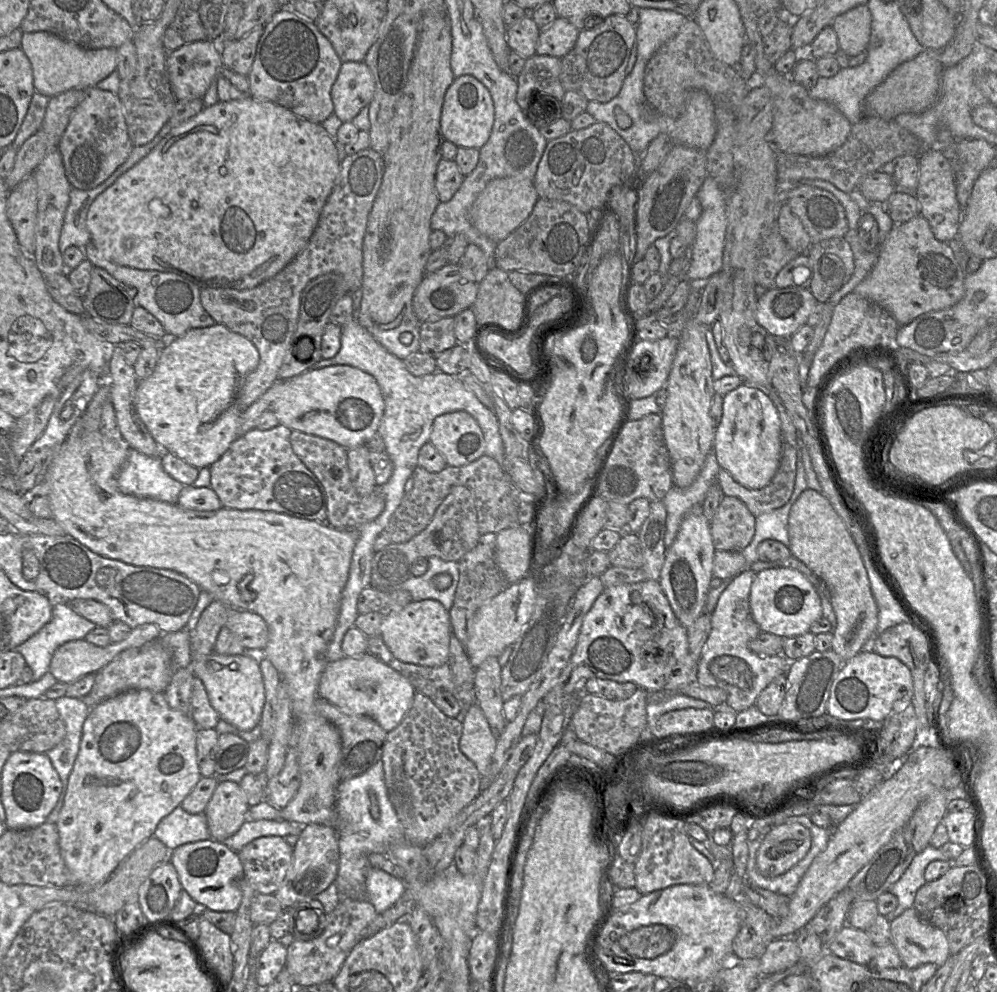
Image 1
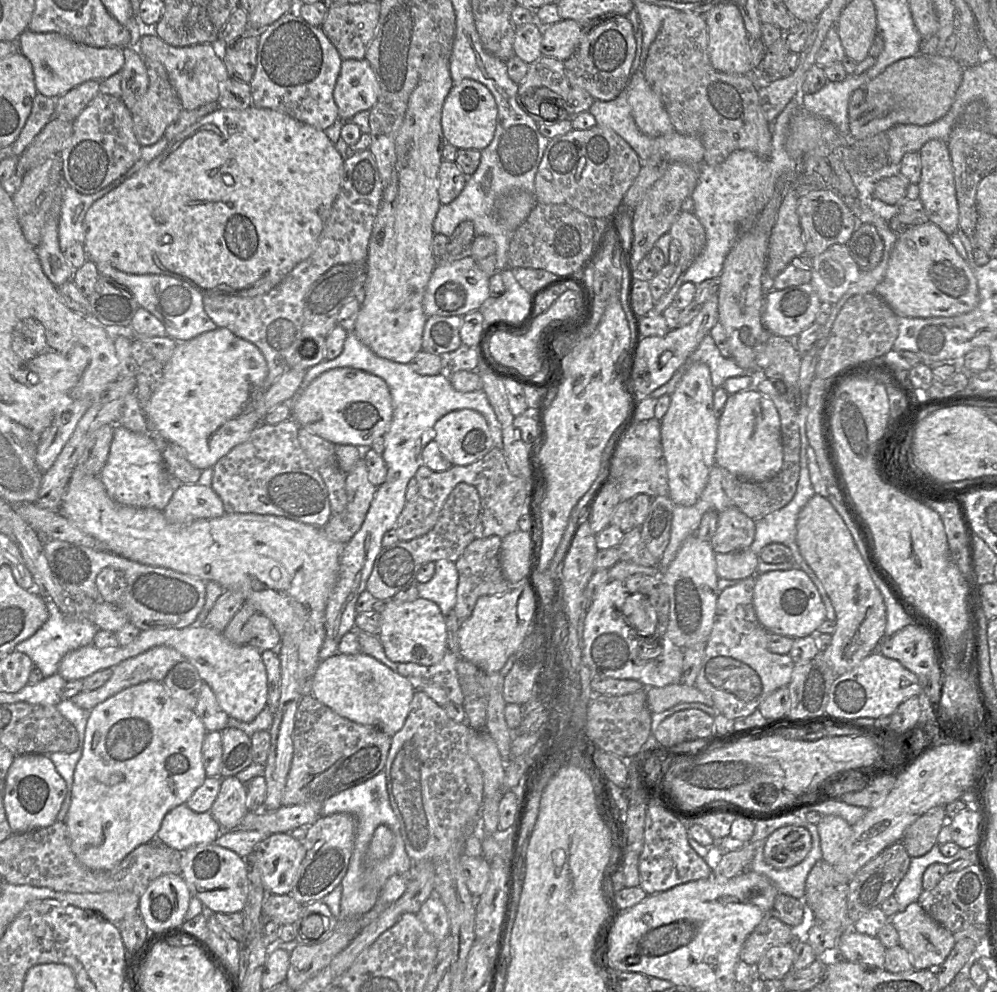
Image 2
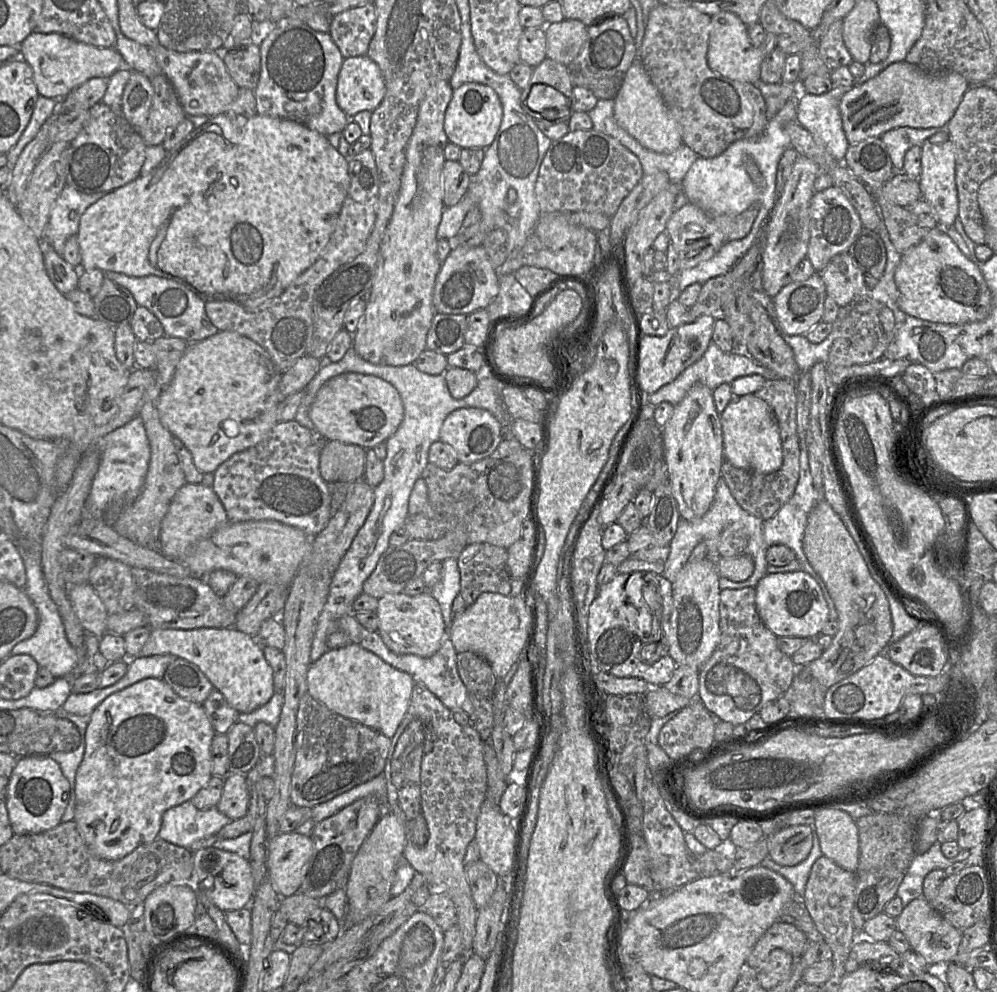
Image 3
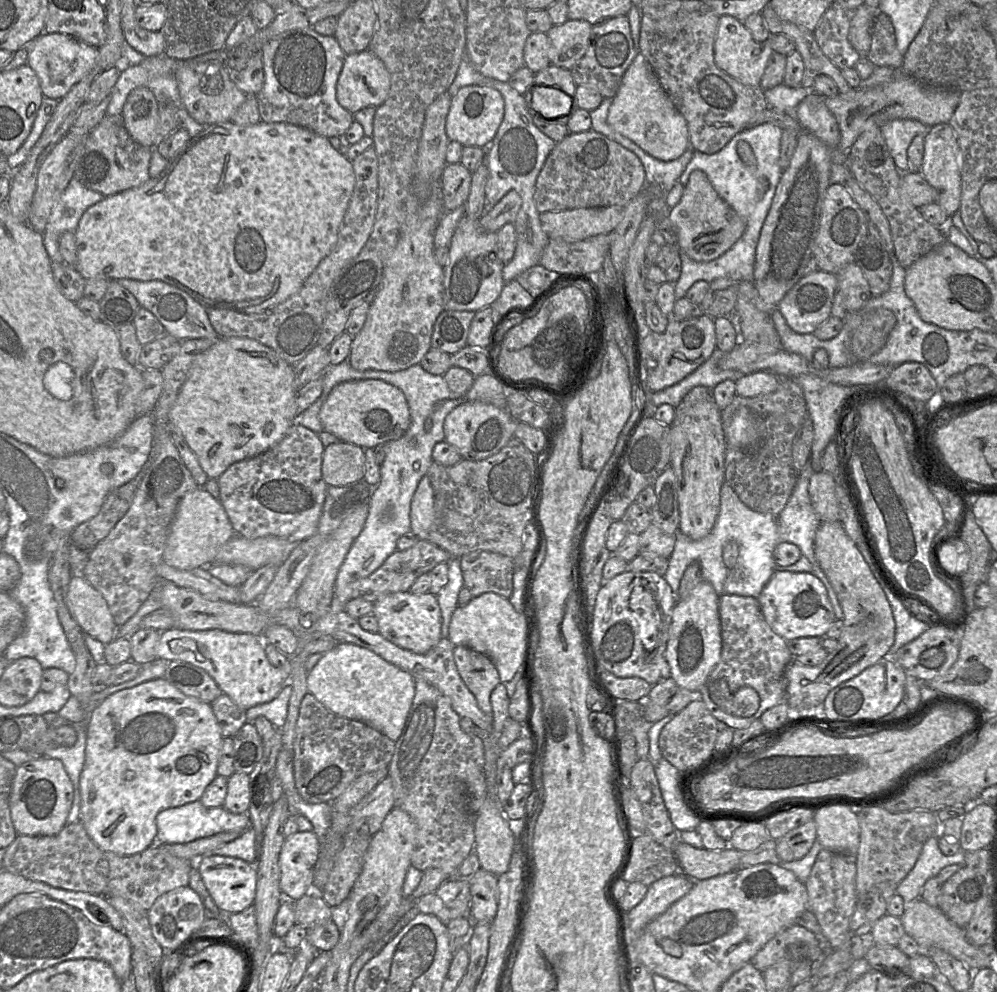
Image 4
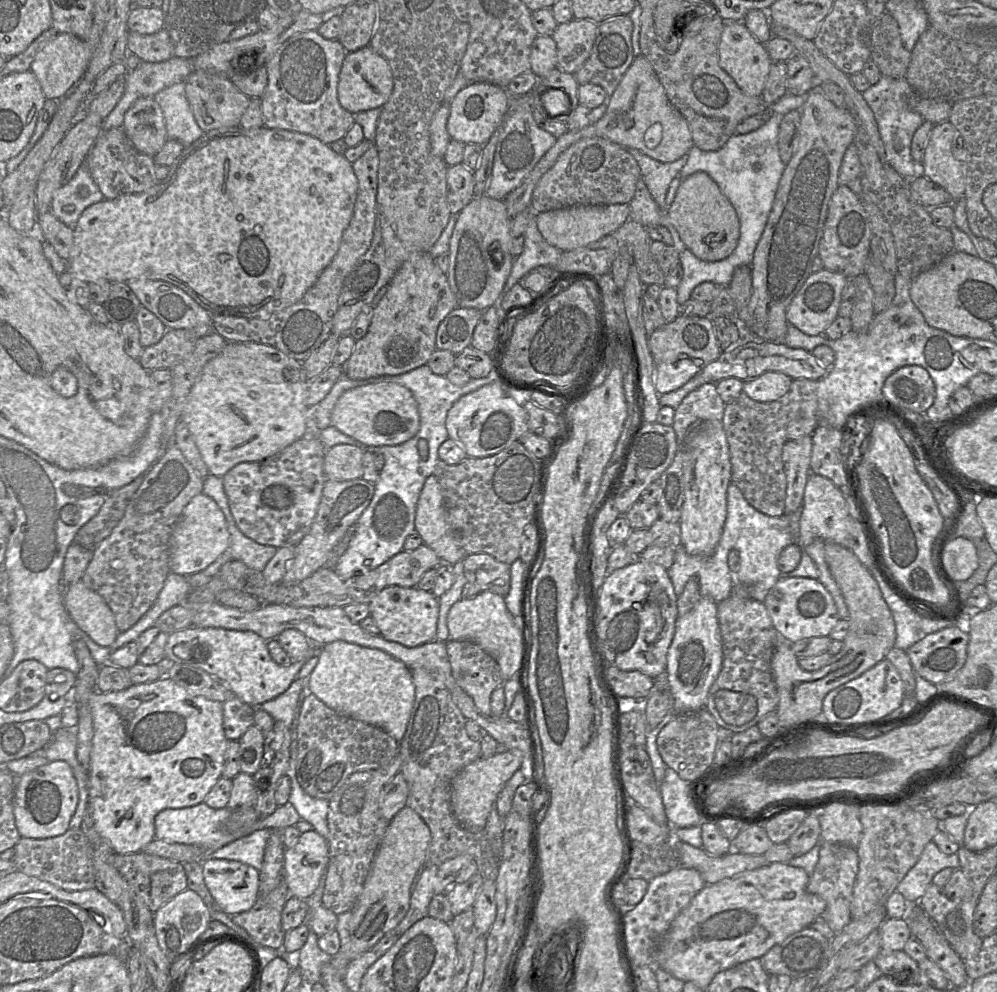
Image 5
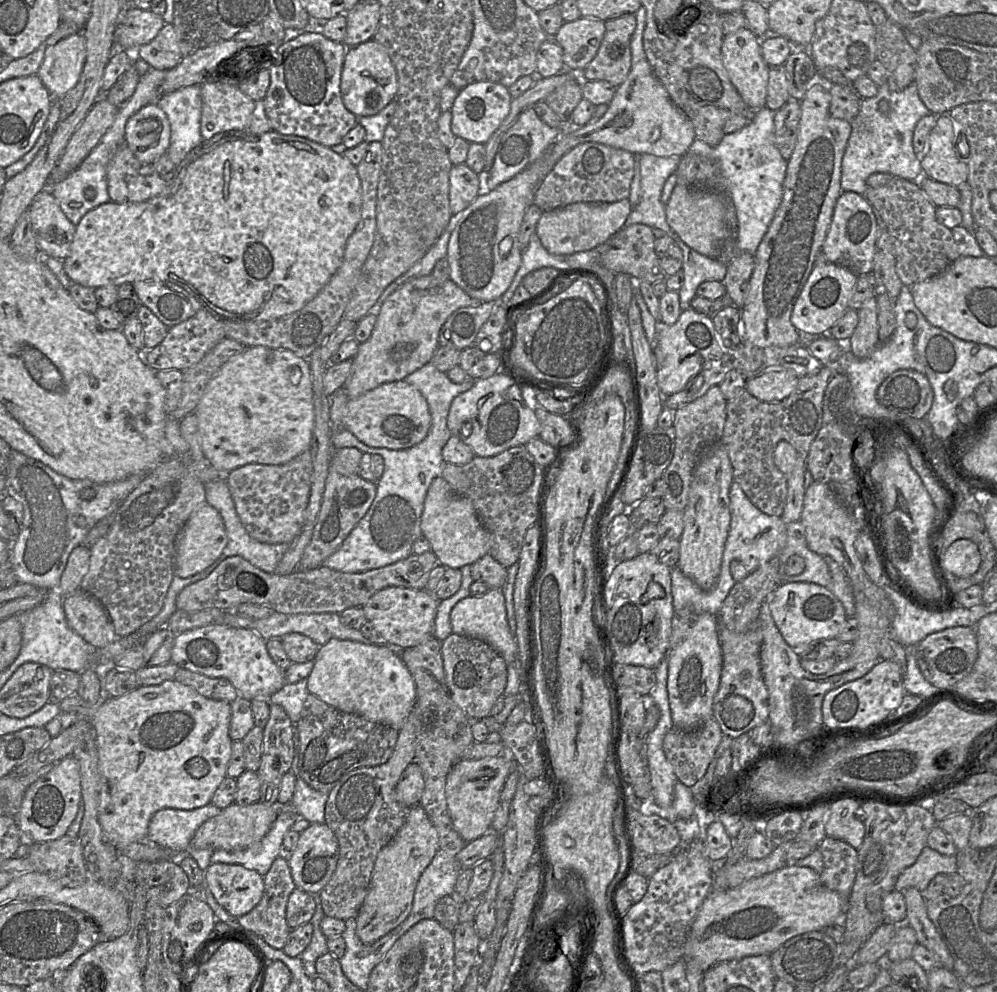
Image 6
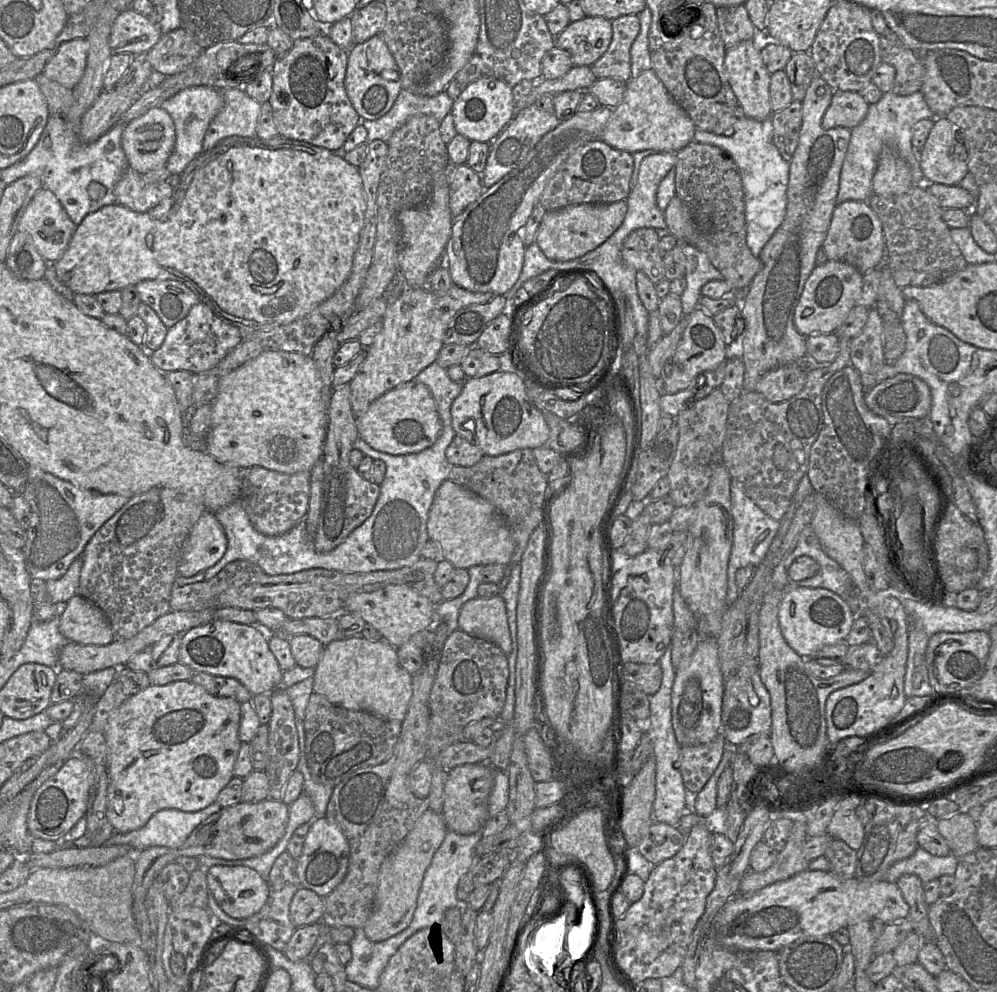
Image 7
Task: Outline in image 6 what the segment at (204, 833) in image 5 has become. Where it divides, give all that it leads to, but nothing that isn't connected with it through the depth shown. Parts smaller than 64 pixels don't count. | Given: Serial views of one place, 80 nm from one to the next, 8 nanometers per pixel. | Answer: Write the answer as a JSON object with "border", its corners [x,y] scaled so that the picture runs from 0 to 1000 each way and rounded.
{"border":[[[213,809],[193,817],[161,816],[152,823],[145,847],[174,859],[178,868],[182,863],[192,863],[203,877],[207,877],[215,857],[194,855],[192,847],[197,837],[222,817]]]}

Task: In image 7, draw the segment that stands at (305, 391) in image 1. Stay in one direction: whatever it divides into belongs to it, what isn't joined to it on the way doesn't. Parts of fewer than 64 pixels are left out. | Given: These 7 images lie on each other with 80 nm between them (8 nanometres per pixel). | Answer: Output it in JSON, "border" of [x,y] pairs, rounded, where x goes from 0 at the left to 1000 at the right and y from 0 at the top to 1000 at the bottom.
{"border":[[[415,383],[402,387],[375,403],[363,419],[357,421],[360,442],[374,453],[393,459],[419,457],[439,442],[443,428],[430,392]]]}

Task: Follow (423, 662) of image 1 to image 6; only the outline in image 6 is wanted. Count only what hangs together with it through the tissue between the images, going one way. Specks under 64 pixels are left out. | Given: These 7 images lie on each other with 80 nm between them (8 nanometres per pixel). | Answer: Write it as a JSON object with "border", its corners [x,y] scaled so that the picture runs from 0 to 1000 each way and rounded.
{"border":[[[391,591],[376,598],[363,614],[386,648],[407,654],[434,639],[439,607],[433,598],[425,594]]]}

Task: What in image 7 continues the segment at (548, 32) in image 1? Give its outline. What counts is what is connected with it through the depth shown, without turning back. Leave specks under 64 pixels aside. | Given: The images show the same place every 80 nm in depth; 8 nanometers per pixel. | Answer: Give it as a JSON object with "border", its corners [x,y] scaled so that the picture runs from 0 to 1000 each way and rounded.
{"border":[[[587,16],[572,22],[557,37],[557,45],[569,51],[576,67],[593,67],[610,49],[614,39],[613,20]]]}

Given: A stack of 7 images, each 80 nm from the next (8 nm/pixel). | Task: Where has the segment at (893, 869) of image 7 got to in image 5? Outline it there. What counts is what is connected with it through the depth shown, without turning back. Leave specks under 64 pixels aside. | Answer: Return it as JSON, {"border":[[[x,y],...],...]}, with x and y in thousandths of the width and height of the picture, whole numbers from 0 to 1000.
{"border":[[[934,848],[928,853],[920,870],[902,890],[899,898],[908,905],[911,912],[920,911],[935,890],[936,884],[948,875],[962,876],[961,862],[945,860]]]}

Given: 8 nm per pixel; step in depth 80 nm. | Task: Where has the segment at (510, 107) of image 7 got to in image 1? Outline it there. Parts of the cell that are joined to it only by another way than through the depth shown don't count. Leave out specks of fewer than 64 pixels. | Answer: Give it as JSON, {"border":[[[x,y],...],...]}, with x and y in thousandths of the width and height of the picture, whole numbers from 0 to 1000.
{"border":[[[472,76],[456,79],[448,90],[443,107],[441,127],[446,141],[463,149],[483,149],[493,133],[495,105],[490,91]]]}

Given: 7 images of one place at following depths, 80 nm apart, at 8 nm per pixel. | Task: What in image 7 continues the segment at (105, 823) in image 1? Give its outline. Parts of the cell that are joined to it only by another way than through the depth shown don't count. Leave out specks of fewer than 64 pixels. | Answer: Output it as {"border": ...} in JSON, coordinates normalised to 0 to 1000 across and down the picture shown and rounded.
{"border":[[[191,685],[174,686],[166,691],[149,691],[142,697],[128,702],[127,706],[113,719],[106,738],[108,779],[106,822],[115,839],[126,840],[143,834],[153,821],[162,816],[178,816],[185,819],[197,819],[217,808],[220,798],[235,783],[234,776],[242,747],[239,736],[242,725],[241,709],[233,704],[217,703],[204,693]]]}

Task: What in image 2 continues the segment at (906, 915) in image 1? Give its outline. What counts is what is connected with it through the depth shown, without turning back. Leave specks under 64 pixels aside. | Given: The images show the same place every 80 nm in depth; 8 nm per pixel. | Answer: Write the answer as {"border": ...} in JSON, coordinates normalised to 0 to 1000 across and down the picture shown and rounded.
{"border":[[[921,909],[914,910],[907,918],[899,920],[894,925],[894,930],[901,940],[903,954],[913,964],[917,978],[940,977],[949,968],[960,950],[956,942],[935,926]]]}

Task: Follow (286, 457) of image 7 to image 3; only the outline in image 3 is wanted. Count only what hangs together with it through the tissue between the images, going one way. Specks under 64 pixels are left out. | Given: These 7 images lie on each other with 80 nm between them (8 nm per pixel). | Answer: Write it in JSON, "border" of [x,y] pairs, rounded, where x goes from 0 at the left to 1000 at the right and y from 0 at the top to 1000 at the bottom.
{"border":[[[219,334],[205,343],[189,346],[174,383],[160,396],[160,423],[174,441],[185,447],[199,474],[215,477],[234,458],[263,445],[280,425],[278,411],[285,401],[280,391],[283,376],[271,357],[251,341],[234,334]]]}

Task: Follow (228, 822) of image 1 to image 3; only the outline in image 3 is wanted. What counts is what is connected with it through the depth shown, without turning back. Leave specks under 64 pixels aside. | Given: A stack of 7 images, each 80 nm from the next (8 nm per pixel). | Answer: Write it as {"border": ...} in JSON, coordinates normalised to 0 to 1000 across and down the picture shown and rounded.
{"border":[[[233,779],[225,783],[225,792],[218,816],[232,827],[245,824],[249,818],[249,795],[246,779]]]}

